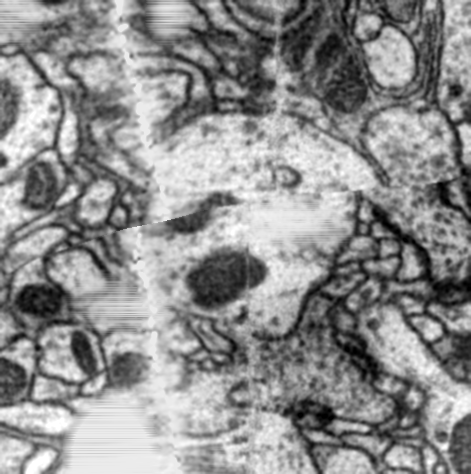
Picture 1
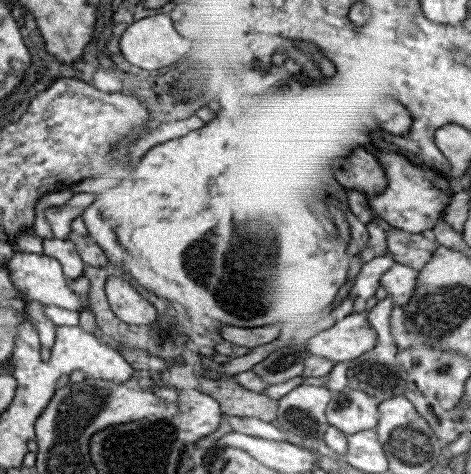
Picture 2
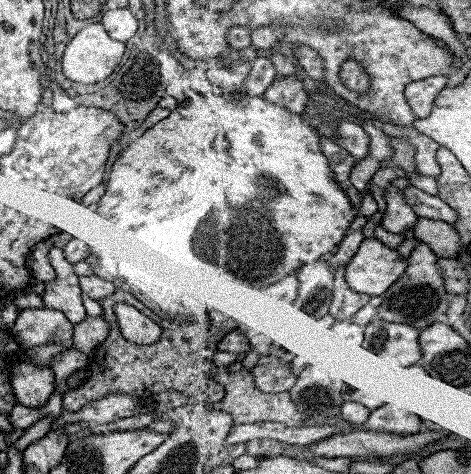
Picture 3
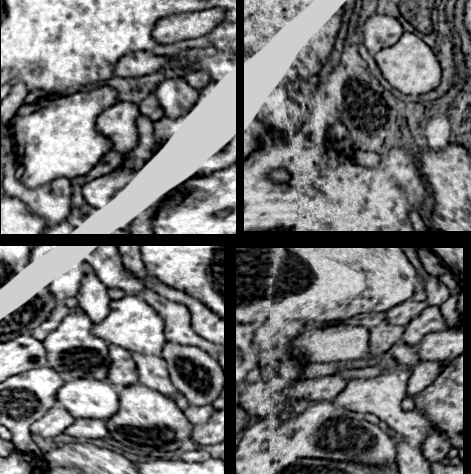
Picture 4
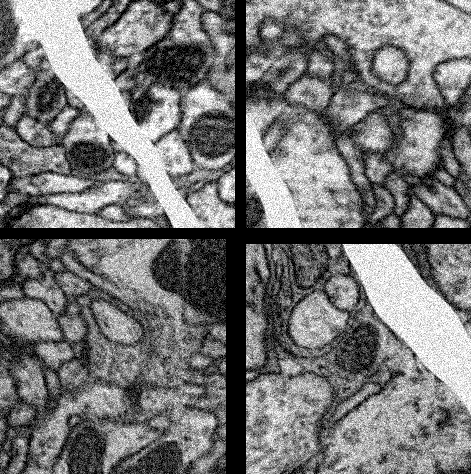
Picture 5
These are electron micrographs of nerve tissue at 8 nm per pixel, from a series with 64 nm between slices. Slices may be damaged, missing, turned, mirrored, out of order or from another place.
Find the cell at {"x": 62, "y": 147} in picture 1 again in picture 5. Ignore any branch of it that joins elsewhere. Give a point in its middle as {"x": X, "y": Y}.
{"x": 452, "y": 165}

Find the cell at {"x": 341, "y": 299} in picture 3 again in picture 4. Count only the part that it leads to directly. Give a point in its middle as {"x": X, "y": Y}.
{"x": 152, "y": 371}

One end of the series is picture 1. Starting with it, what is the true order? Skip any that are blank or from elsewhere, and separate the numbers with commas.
1, 3, 5, 2, 4

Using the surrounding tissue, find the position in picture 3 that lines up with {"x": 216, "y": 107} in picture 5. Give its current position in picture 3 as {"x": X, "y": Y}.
{"x": 452, "y": 345}

